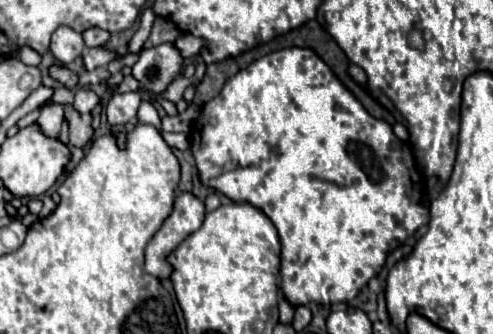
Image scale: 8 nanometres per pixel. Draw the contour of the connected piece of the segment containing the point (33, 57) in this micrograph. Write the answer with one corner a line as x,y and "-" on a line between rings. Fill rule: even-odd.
18,46
18,60
22,60
28,66
38,66
40,64
40,54
28,46

